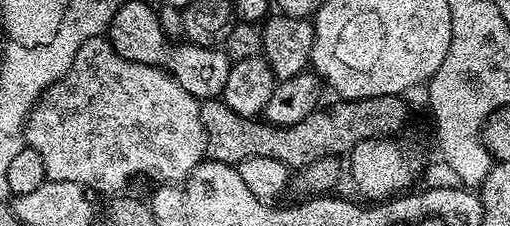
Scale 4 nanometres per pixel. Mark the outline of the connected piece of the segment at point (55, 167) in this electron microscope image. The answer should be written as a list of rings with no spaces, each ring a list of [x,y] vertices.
[[[105,35],[93,36],[91,40],[84,42],[84,46],[80,46],[80,50],[69,70],[53,86],[47,88],[42,93],[41,100],[34,105],[34,110],[30,113],[30,119],[26,122],[24,140],[32,150],[36,150],[36,154],[40,154],[40,158],[44,162],[47,180],[78,183],[79,186],[94,194],[97,194],[96,192],[114,192],[110,194],[118,194],[125,189],[122,187],[134,175],[151,176],[152,179],[158,180],[154,182],[181,182],[197,164],[202,163],[206,156],[206,135],[204,134],[204,126],[200,122],[201,109],[199,97],[188,94],[184,90],[184,86],[180,86],[180,82],[173,80],[162,69],[153,68],[140,62],[132,62],[128,58],[120,58],[120,54],[116,54],[116,50]]]

